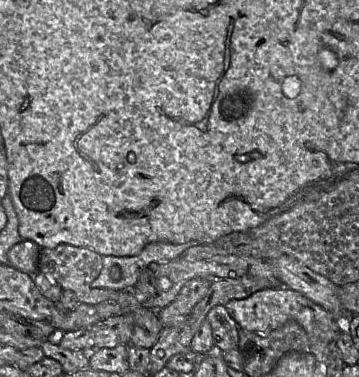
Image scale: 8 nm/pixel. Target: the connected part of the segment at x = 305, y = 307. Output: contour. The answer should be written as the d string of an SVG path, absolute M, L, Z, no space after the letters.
M285 286L257 291L248 298L231 300L224 307L239 328L254 333L267 334L283 326L289 320L294 320L310 337L322 342L337 341L341 334L337 320L330 312L301 293Z

